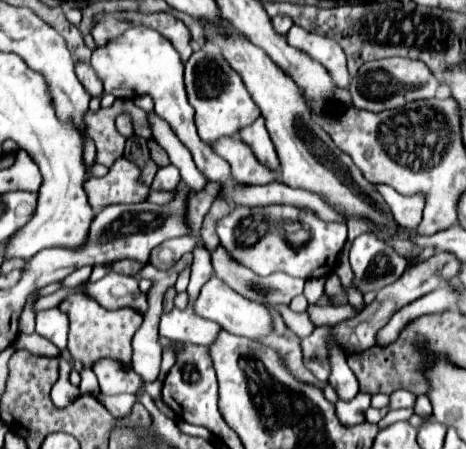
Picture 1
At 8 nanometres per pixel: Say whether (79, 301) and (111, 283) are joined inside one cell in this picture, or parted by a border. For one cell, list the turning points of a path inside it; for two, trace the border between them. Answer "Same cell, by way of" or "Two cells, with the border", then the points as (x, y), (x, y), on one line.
Two cells, with the border (85, 288), (87, 293), (92, 295), (96, 302), (99, 302), (104, 308), (131, 308), (143, 314)

